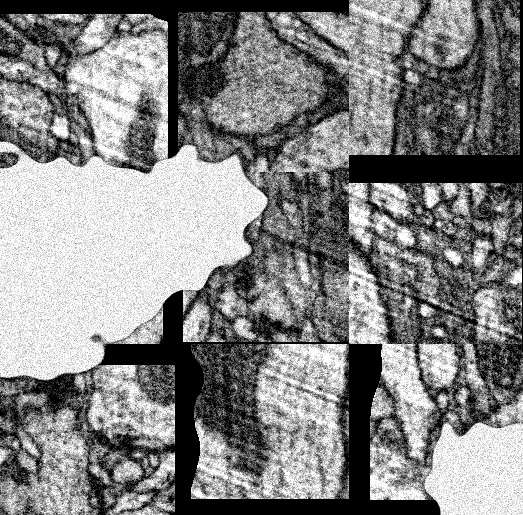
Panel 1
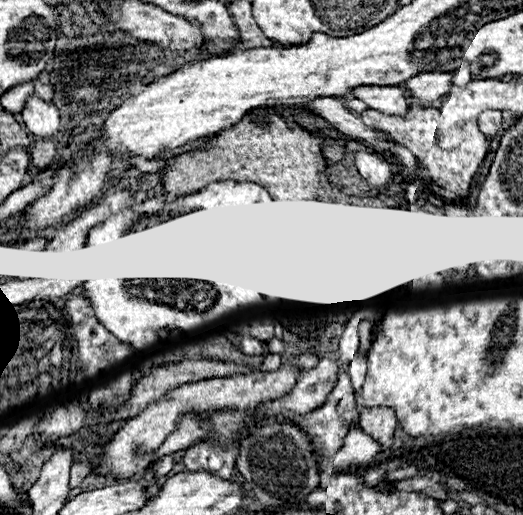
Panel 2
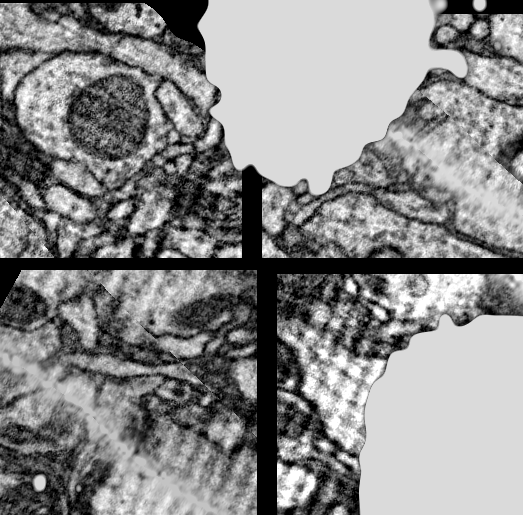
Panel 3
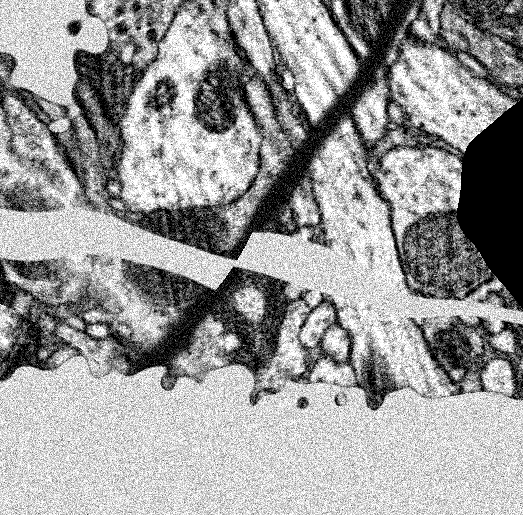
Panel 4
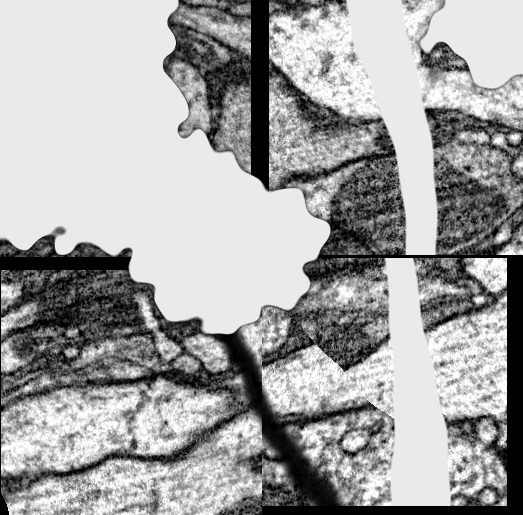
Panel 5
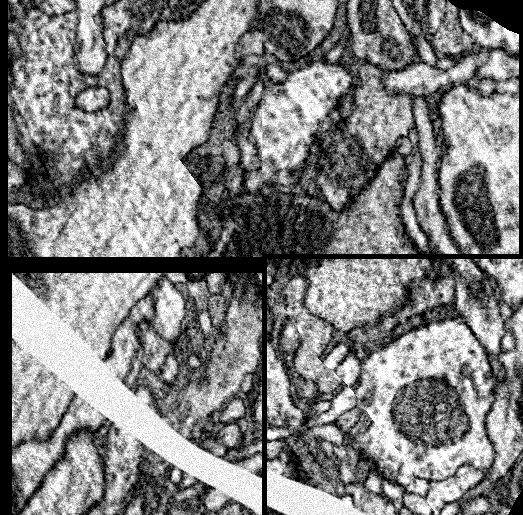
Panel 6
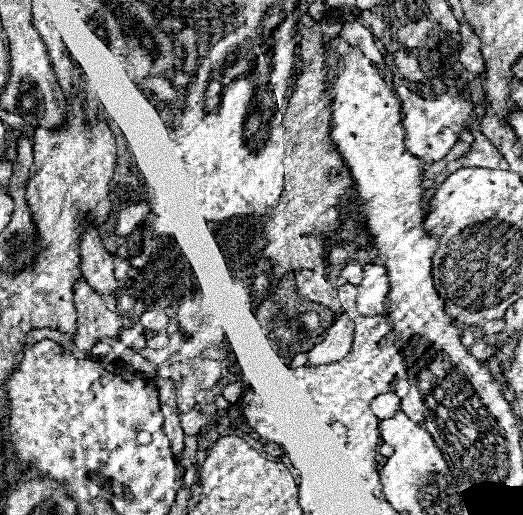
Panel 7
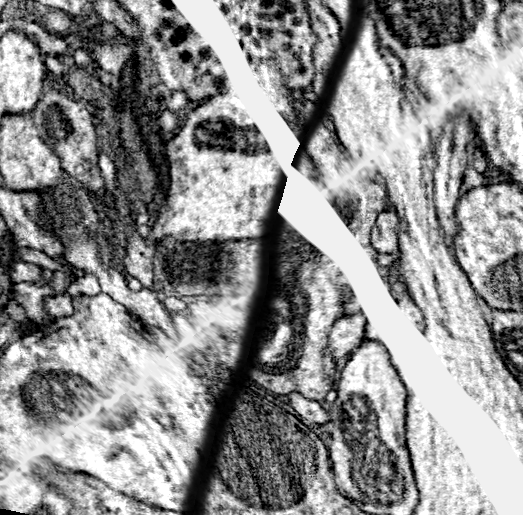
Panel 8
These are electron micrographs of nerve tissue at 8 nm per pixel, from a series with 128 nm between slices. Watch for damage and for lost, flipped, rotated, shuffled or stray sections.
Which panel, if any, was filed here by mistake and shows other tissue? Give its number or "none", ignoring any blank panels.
none

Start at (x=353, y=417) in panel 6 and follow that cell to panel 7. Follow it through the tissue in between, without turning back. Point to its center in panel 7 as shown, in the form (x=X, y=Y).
(x=336, y=394)

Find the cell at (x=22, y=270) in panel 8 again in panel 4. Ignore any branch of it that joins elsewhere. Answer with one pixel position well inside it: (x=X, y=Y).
(x=22, y=303)

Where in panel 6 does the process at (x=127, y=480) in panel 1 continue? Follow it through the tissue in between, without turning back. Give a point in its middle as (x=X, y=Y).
(x=373, y=484)

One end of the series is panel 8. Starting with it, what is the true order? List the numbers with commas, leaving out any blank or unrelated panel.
8, 4, 2, 7, 3, 6, 1, 5

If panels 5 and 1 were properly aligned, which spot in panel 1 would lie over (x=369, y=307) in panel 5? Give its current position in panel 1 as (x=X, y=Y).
(x=430, y=150)

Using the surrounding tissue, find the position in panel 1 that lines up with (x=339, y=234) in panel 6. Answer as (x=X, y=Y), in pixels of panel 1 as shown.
(x=215, y=67)

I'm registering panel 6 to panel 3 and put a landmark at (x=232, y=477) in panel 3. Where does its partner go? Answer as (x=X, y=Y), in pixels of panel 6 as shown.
(x=340, y=238)

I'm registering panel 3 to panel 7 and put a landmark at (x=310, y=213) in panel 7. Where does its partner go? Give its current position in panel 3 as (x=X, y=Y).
(x=8, y=236)

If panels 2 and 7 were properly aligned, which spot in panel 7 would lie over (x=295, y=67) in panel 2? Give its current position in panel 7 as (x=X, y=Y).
(x=404, y=212)

